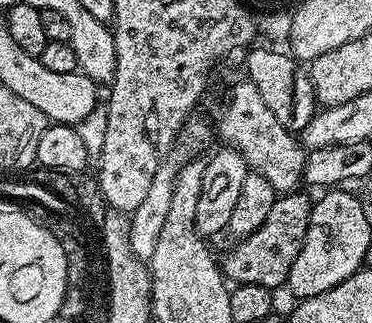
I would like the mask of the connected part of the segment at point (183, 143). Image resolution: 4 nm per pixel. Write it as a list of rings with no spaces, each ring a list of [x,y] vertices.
[[[194,114],[185,121],[181,132],[177,135],[177,143],[165,157],[159,170],[155,170],[155,178],[151,178],[151,187],[143,197],[143,202],[129,216],[129,248],[139,260],[149,261],[155,254],[155,242],[159,242],[159,230],[163,230],[163,221],[171,210],[171,194],[175,194],[175,182],[183,165],[198,155],[201,144],[209,144],[215,140],[215,128],[212,123],[200,120],[200,115]]]

